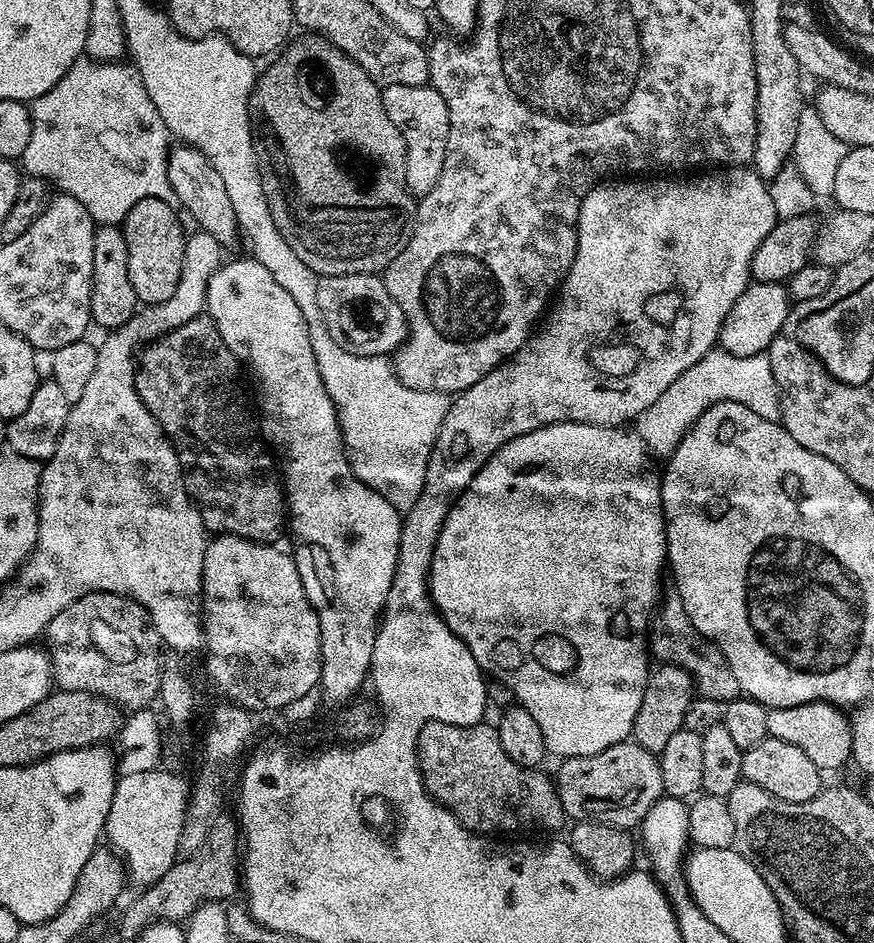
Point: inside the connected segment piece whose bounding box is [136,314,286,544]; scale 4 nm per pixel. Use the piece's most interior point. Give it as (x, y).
(189, 379)

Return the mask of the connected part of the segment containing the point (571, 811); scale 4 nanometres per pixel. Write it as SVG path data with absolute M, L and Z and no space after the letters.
M632 738L618 742L606 750L598 750L598 754L565 756L559 761L559 764L560 769L554 772L554 787L564 807L565 817L576 822L589 820L611 828L632 830L643 824L647 816L652 815L652 807L664 796L659 755L646 750L646 746L637 744Z

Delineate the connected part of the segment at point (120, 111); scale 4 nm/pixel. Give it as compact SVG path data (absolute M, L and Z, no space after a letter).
M78 59L70 70L66 70L58 86L31 101L30 111L30 143L18 157L23 171L29 177L54 186L57 184L61 193L78 198L78 202L90 210L90 218L97 225L123 225L126 214L130 214L130 210L138 206L142 198L158 198L167 204L176 204L176 195L168 177L170 133L162 122L162 114L158 114L154 102L150 102L150 94L146 94L146 86L131 63Z

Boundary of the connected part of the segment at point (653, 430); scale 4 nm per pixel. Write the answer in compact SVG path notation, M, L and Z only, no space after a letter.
M723 350L707 352L701 360L694 362L694 366L690 366L690 370L678 374L678 378L674 378L671 386L650 407L642 410L642 414L634 422L635 435L653 457L667 458L672 455L672 451L676 449L680 439L696 425L698 418L702 418L702 414L706 414L706 410L710 410L710 406L714 406L718 402L738 402L742 406L748 407L749 410L754 410L754 414L759 414L761 418L779 421L780 391L774 382L774 370L770 370L767 355L738 358Z

